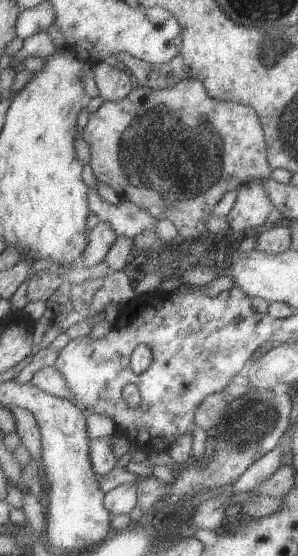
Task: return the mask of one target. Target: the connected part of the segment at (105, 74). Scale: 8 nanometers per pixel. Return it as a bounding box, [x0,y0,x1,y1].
[93,62,132,101]

